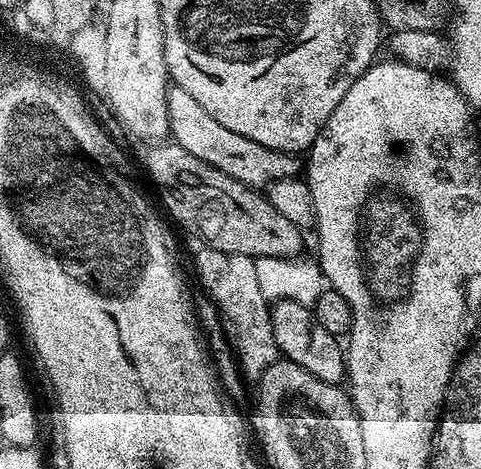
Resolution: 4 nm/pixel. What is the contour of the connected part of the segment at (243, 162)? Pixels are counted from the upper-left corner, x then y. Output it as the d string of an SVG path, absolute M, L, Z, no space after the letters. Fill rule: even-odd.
M170 85L167 91L167 116L172 141L187 148L191 156L199 156L199 160L207 160L219 172L227 172L235 180L254 188L268 188L273 182L300 175L302 163L294 155L284 154L271 148L263 148L263 144L255 144L255 140L247 140L247 136L239 136L239 132L231 132L231 128L223 128L215 116L205 109L183 88Z

